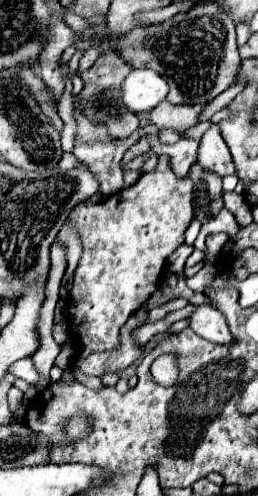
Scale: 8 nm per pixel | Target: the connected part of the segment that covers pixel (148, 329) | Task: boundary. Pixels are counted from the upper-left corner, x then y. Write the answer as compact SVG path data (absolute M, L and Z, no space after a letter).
M189 304L183 309L179 309L167 314L165 318L151 324L144 324L134 331L134 340L142 345L148 343L155 335L166 333L168 328L176 321L187 319L193 313L196 306Z

